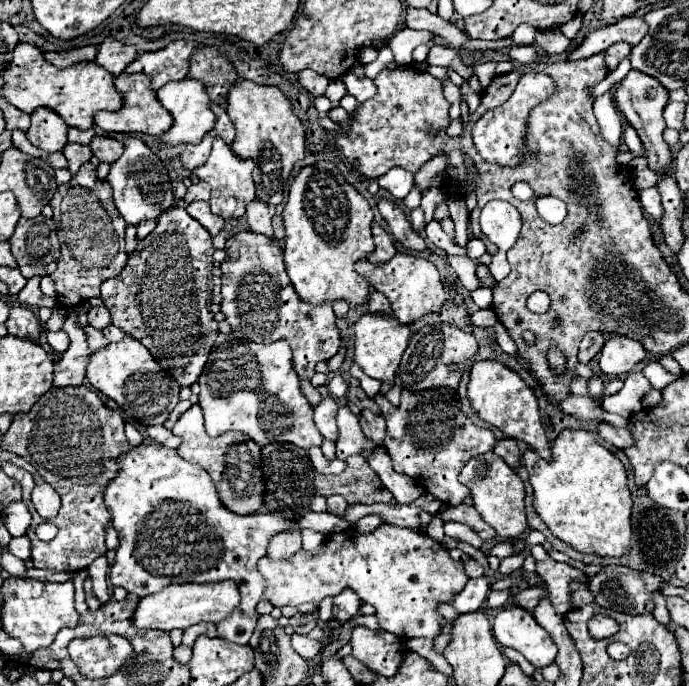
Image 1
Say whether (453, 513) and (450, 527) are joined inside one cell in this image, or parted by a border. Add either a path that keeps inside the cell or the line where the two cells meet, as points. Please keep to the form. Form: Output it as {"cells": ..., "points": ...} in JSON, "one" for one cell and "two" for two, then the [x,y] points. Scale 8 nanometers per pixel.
{"cells":"two","points":[[444,523],[466,523],[484,541]]}

